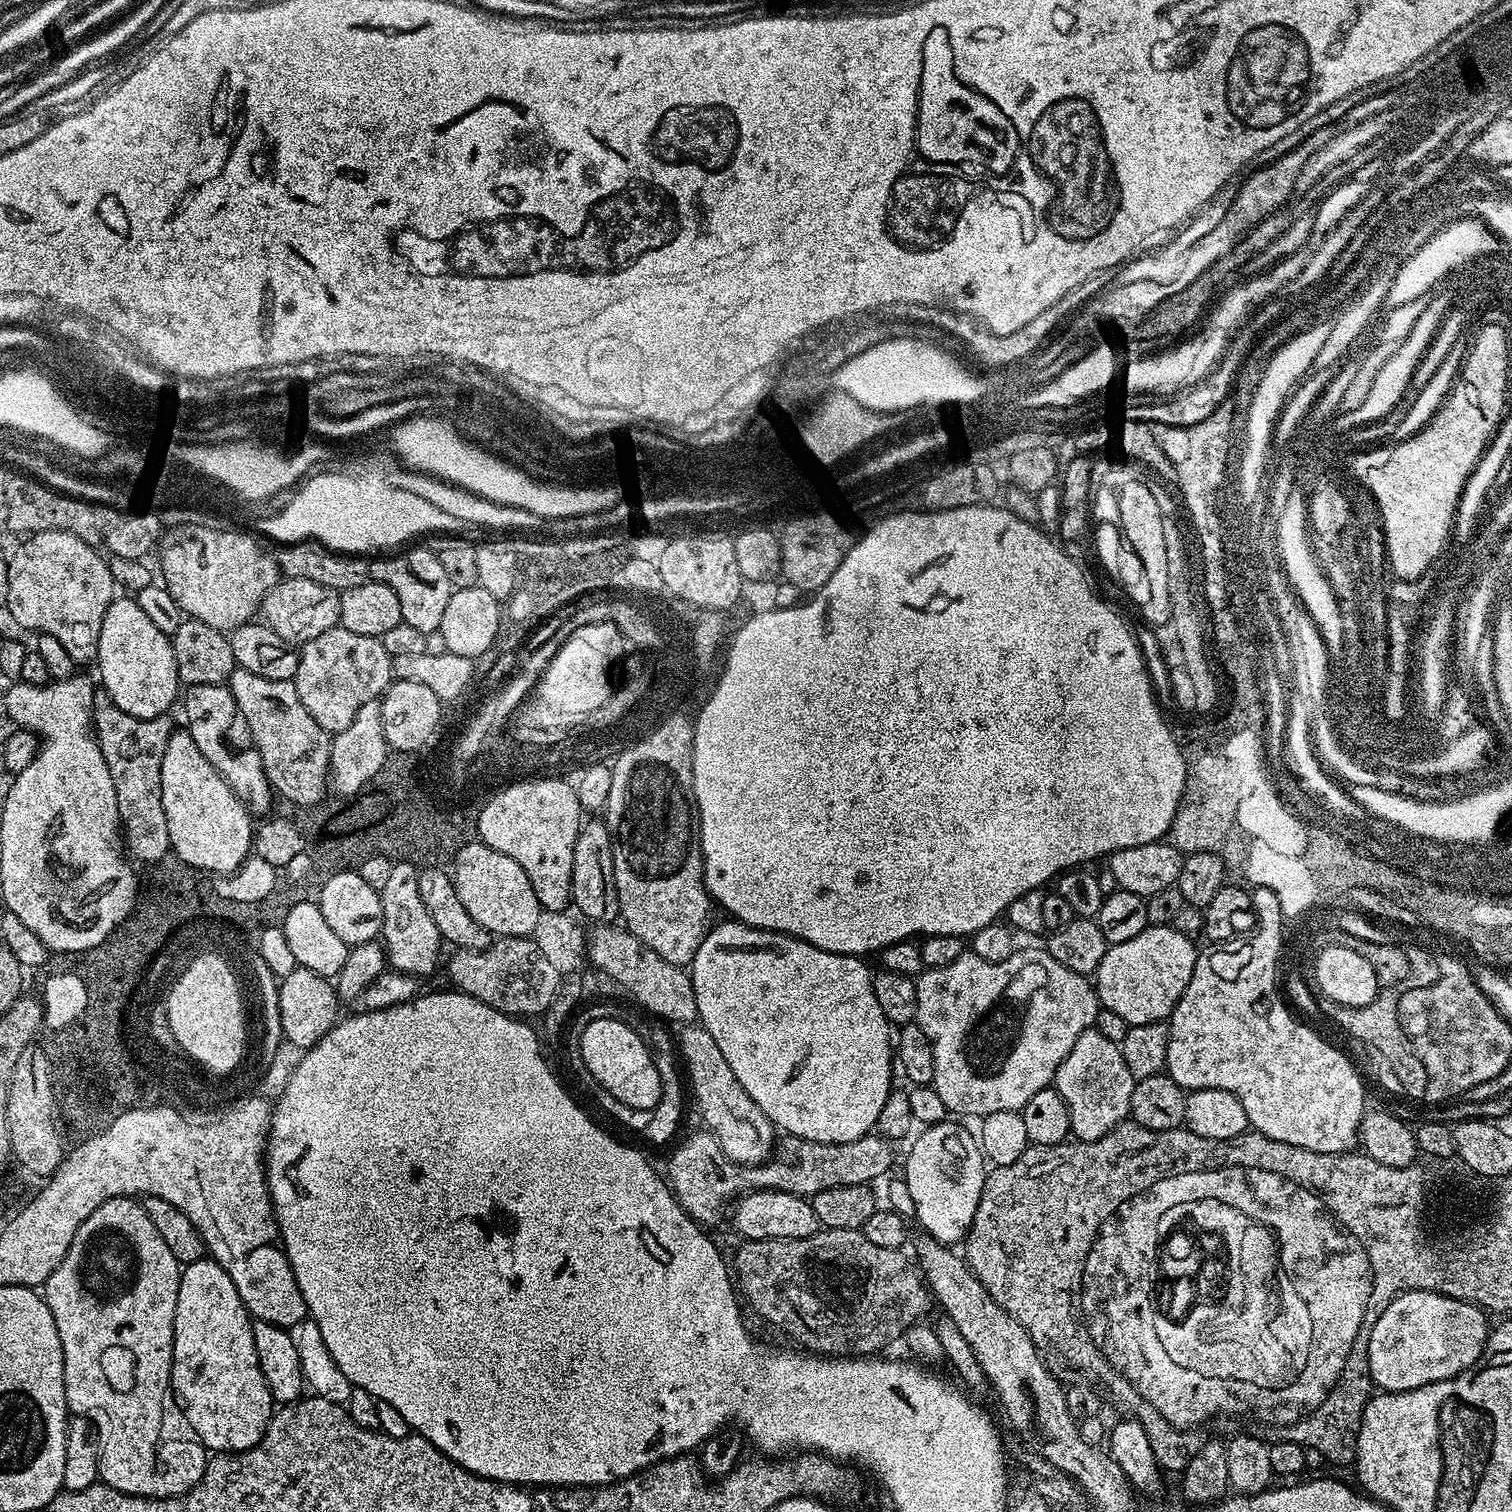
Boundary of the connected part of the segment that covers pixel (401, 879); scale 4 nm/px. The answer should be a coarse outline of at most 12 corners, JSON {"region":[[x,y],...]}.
{"region":[[397,859],[379,890],[387,967],[435,970],[438,926],[418,894],[421,869]]}

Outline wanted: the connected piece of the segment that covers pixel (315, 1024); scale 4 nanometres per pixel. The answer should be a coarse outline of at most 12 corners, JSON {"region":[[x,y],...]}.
{"region":[[299,966],[278,985],[281,1037],[314,1047],[338,1023],[329,977]]}

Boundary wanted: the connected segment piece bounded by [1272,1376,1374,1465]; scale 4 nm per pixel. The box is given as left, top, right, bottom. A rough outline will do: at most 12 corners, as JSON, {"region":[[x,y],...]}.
{"region":[[1344,1380],[1312,1420],[1272,1442],[1353,1463],[1372,1380]]}

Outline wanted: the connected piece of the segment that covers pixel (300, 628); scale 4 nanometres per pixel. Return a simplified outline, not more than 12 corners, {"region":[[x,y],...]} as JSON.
{"region":[[281,578],[263,623],[302,646],[339,625],[340,593]]}

